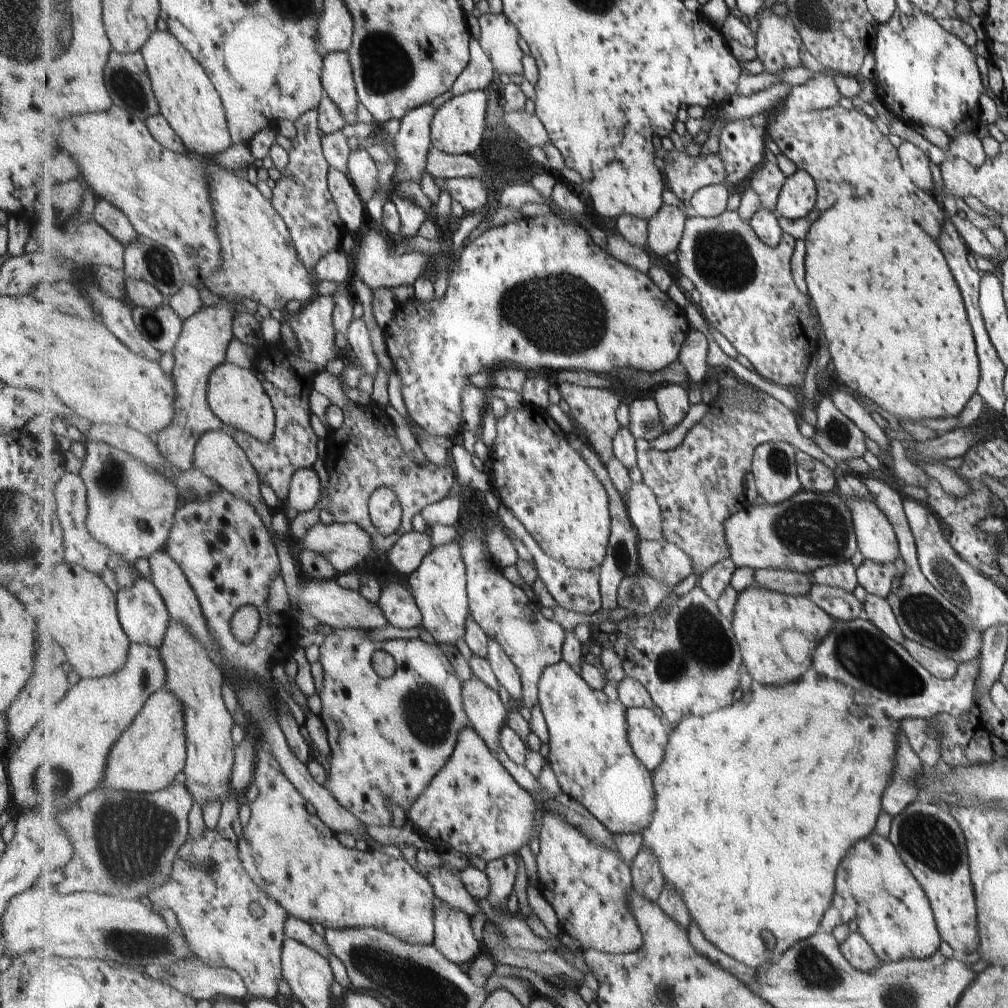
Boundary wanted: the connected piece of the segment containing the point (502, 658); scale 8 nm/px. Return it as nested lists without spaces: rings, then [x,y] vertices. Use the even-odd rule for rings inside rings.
[[[493,638],[489,640],[488,660],[499,683],[506,689],[511,698],[517,702],[524,702],[524,687],[519,668],[507,656],[507,652],[501,647],[501,644],[495,642]]]

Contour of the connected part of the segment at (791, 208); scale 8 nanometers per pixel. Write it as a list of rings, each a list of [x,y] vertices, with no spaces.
[[[804,169],[796,171],[787,177],[775,208],[775,216],[780,220],[802,220],[817,204],[817,188],[813,176]]]

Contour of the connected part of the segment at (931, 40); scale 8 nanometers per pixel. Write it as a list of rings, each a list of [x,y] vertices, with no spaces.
[[[915,8],[911,16],[895,12],[890,20],[881,26],[874,57],[874,79],[878,100],[887,106],[895,118],[904,124],[919,121],[922,125],[938,128],[949,138],[949,143],[961,136],[959,122],[967,116],[965,110],[977,108],[977,96],[983,92],[983,86],[975,66],[973,52],[957,36],[949,34],[930,15],[921,14]]]

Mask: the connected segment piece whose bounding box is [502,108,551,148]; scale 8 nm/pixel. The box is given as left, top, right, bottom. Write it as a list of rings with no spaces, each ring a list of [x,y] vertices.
[[[508,108],[502,118],[505,128],[515,132],[519,138],[523,138],[530,147],[543,147],[551,143],[548,131],[543,122],[533,114],[527,114],[523,110]]]

